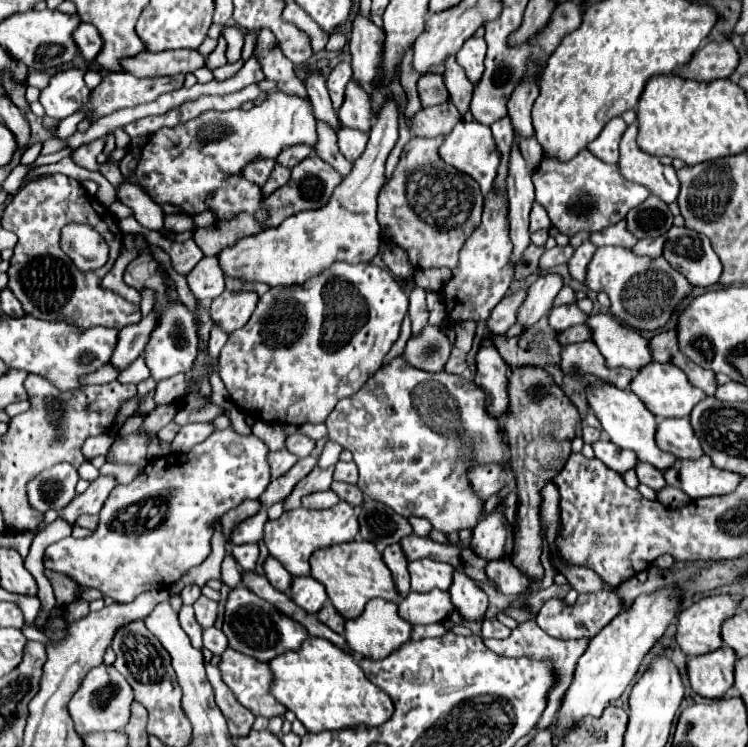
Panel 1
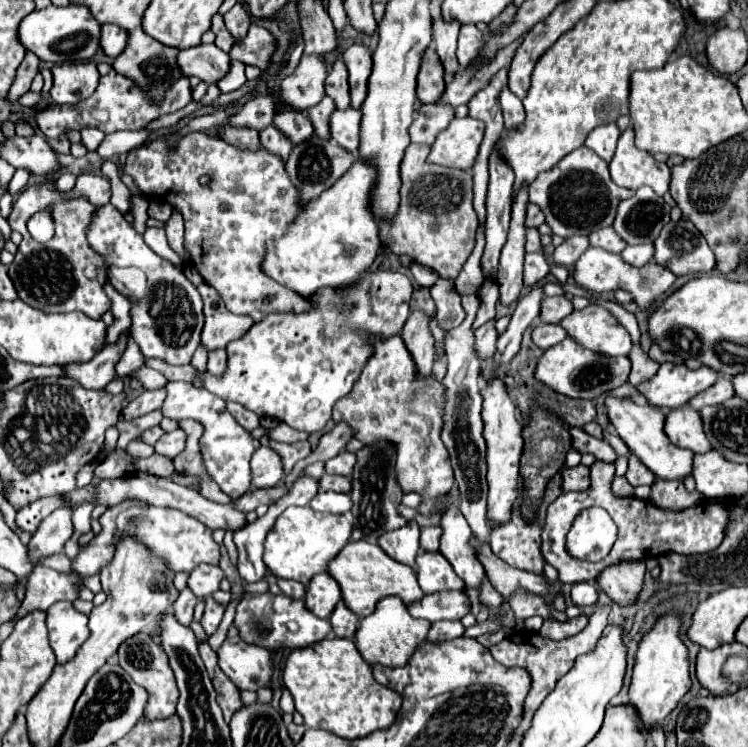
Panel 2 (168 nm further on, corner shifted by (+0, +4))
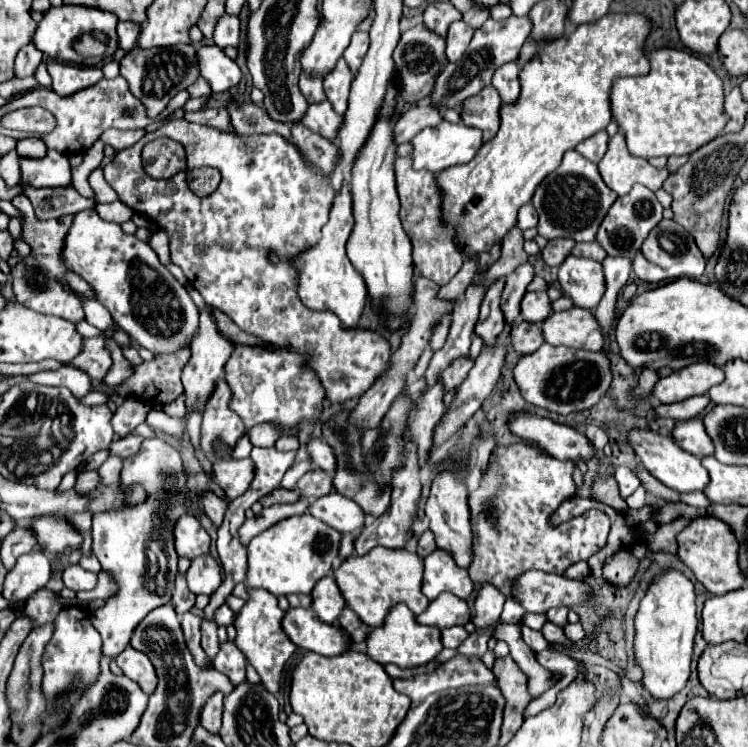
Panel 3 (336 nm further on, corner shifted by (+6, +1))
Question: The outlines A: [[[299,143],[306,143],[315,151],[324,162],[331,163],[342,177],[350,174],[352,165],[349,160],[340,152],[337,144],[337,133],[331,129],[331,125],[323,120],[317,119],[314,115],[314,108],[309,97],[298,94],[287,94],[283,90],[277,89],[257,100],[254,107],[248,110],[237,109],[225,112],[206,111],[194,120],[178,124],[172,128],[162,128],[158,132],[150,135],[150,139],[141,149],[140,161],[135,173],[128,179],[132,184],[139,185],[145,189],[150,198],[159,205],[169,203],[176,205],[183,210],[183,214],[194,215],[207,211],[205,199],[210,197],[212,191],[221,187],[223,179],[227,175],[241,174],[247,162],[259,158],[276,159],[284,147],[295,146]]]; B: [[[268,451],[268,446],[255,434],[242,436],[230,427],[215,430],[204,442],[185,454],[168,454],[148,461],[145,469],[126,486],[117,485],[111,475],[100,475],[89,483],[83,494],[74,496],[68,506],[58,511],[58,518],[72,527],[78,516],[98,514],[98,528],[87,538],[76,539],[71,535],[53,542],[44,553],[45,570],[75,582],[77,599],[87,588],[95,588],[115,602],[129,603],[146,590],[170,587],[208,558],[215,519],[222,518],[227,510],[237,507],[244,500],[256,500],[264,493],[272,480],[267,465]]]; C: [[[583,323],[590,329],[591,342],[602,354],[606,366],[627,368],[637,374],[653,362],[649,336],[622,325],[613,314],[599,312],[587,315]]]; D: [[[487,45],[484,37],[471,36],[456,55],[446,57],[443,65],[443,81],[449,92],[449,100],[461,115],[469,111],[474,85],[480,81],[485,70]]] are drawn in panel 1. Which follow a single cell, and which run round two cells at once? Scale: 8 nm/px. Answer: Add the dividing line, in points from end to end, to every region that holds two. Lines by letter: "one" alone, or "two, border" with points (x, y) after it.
A: two, border (317, 119), (315, 122), (316, 142), (313, 149)
B: two, border (116, 484), (107, 495), (98, 512), (99, 514)
C: one
D: two, border (455, 55), (455, 61), (473, 85)

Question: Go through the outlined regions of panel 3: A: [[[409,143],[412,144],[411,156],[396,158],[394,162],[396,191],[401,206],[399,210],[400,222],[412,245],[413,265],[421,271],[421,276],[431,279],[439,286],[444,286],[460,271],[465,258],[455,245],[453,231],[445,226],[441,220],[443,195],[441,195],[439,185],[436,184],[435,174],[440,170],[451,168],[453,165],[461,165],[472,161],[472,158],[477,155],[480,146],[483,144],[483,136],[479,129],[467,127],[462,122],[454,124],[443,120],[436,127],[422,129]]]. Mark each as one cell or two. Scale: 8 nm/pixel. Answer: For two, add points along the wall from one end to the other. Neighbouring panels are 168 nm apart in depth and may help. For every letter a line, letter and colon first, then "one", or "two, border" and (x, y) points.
A: two, border (411, 156), (411, 165), (414, 168), (428, 170), (434, 174)

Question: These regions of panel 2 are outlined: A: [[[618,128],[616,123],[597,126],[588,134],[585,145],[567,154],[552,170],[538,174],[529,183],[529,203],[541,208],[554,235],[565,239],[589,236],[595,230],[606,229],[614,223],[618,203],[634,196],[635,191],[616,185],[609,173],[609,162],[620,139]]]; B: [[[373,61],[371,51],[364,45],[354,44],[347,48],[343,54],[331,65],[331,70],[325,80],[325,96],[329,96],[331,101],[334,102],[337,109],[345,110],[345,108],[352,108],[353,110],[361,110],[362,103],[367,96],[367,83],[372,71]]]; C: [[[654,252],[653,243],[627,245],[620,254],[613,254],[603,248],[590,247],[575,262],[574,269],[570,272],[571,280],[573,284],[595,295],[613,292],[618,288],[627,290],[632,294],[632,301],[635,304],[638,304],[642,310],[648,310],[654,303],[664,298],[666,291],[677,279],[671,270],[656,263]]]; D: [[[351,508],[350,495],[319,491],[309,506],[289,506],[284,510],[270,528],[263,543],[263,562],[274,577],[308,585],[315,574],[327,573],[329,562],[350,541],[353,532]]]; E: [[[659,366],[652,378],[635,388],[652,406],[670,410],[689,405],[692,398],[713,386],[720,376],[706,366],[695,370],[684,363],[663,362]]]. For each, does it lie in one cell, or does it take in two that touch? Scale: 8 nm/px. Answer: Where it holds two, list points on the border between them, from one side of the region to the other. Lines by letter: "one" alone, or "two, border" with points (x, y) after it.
A: two, border (585, 145), (597, 155), (608, 162)
B: two, border (340, 56), (348, 74), (349, 106)
C: two, border (620, 254), (625, 261), (636, 266), (641, 266), (653, 259)
D: two, border (308, 507), (318, 511), (349, 513)
E: one

